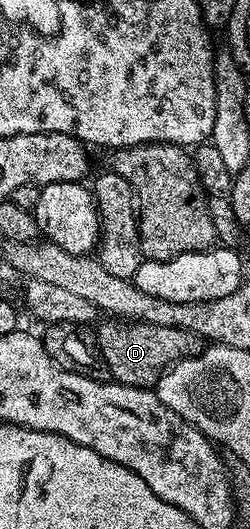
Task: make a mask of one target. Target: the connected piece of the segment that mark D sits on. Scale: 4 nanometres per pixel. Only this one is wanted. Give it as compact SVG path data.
M144 321L115 324L119 325L101 326L100 329L97 329L97 336L99 339L99 350L105 359L107 369L111 373L111 381L120 385L132 385L138 389L154 386L163 370L169 368L170 365L176 365L179 361L195 357L203 352L205 348L203 338L198 337L193 331L181 331L181 327L157 327Z

